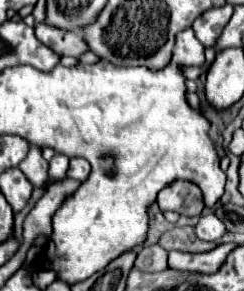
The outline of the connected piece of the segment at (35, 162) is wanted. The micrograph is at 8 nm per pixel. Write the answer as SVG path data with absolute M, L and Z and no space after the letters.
M31 146L27 158L19 164L19 170L27 176L27 180L37 186L37 188L49 188L51 184L55 184L53 180L49 180L49 170L47 170L47 162L43 160L39 146Z

